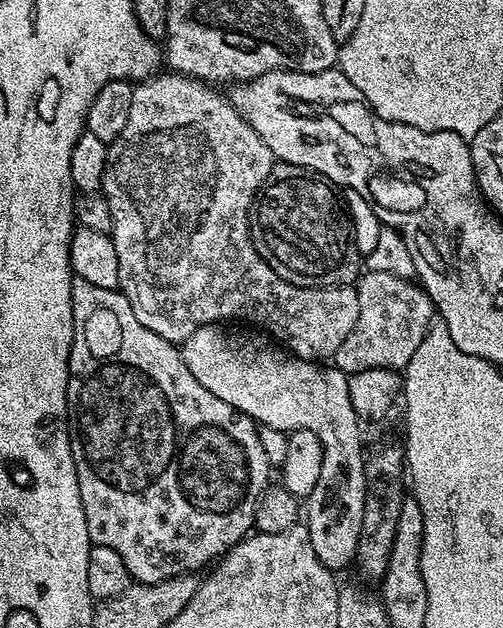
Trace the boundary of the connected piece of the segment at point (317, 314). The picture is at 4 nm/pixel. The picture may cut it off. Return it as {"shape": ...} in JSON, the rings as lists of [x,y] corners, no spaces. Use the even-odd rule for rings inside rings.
{"shape":[[[158,74],[142,80],[134,87],[131,94],[131,115],[127,117],[127,126],[123,126],[123,134],[115,138],[109,145],[107,154],[107,166],[101,179],[101,192],[105,197],[107,206],[111,206],[111,222],[113,223],[113,245],[115,255],[119,257],[119,290],[131,302],[131,310],[135,310],[135,318],[147,326],[147,330],[155,330],[159,338],[167,338],[171,343],[180,345],[195,330],[199,330],[204,324],[216,324],[218,322],[233,322],[229,320],[246,320],[249,324],[258,324],[262,333],[268,334],[278,345],[284,346],[293,355],[314,362],[332,361],[334,354],[343,346],[343,338],[351,334],[355,322],[359,318],[359,298],[357,289],[353,286],[338,286],[335,288],[300,288],[275,274],[271,266],[257,251],[253,240],[249,237],[249,217],[253,211],[253,201],[265,183],[267,174],[271,174],[275,163],[275,157],[251,130],[251,126],[245,121],[224,95],[216,96],[212,87],[206,83],[194,80],[190,76],[180,74]]]}

